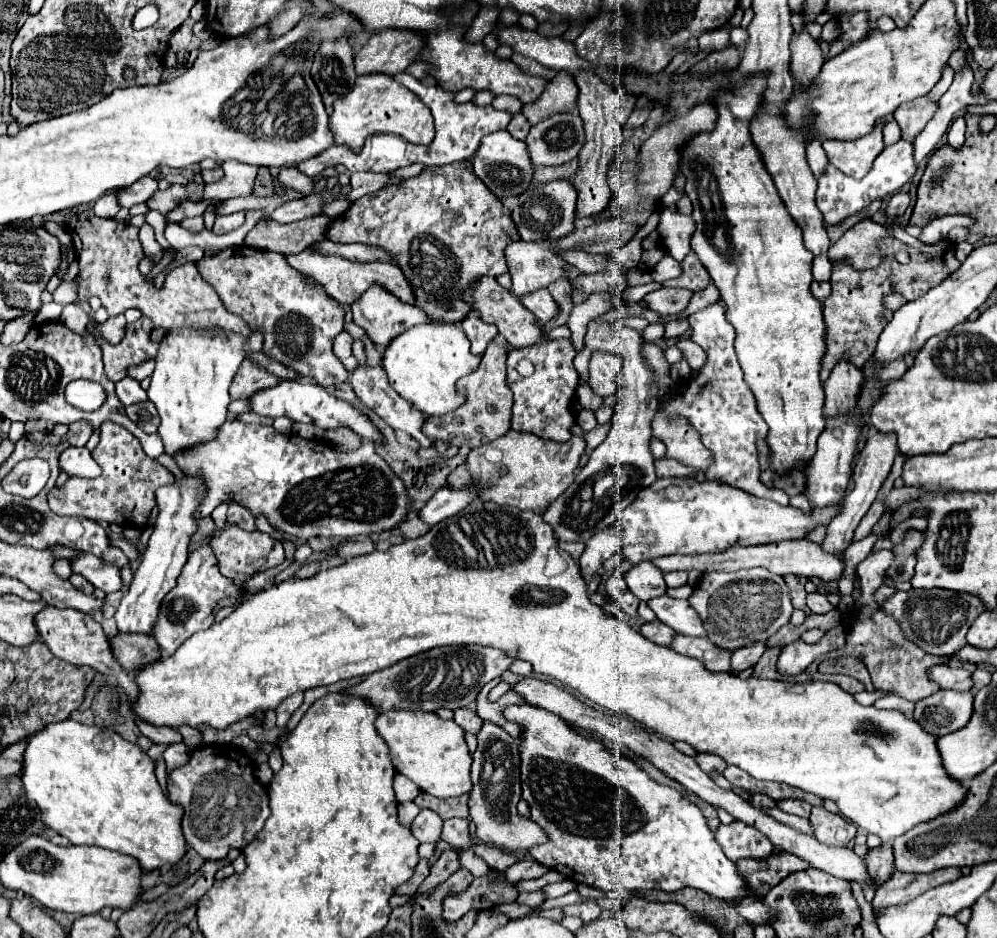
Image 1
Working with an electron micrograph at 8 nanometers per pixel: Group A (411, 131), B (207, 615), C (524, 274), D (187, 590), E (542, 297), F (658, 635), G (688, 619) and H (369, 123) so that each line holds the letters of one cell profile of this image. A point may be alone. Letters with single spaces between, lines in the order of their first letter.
A H
B D
C
E
F
G

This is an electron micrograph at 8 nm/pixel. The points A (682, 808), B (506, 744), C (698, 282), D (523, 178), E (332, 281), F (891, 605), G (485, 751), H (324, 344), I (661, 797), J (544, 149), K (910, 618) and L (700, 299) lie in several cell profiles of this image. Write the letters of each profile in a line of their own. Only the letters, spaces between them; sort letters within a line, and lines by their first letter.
A I
B G
C
D
E
F K
H
J
L

